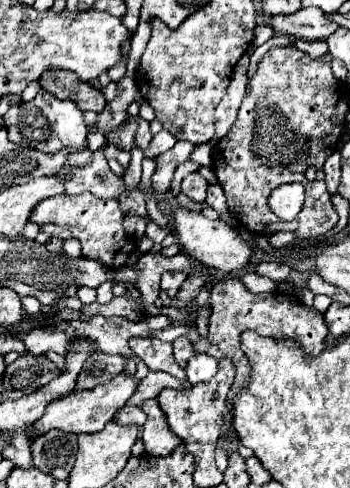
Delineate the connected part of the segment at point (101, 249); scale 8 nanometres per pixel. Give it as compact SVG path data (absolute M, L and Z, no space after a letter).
M80 193L80 195L58 195L58 197L48 197L42 203L34 207L30 213L30 221L36 225L42 223L58 223L66 225L72 231L72 237L76 237L82 243L82 255L92 257L100 261L102 265L110 265L113 269L129 266L128 259L136 249L136 245L130 241L136 241L134 238L126 237L122 229L122 219L124 213L118 207L116 199L102 201L96 199L92 193Z

